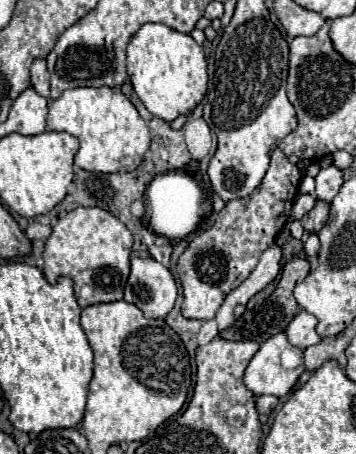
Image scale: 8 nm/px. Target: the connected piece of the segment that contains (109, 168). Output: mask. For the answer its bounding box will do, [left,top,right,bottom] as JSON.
[48,88,150,172]

